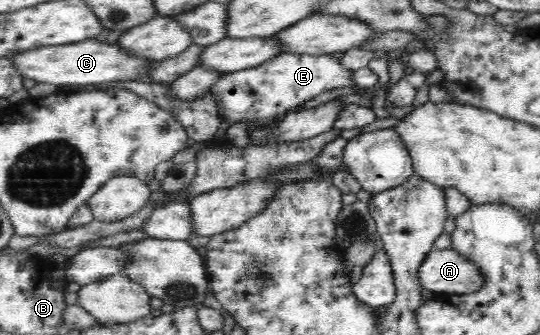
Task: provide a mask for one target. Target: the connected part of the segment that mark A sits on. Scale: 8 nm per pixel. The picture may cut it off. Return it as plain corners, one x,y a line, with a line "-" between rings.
456,248
433,249
420,269
422,286
439,296
476,293
488,281
482,268

